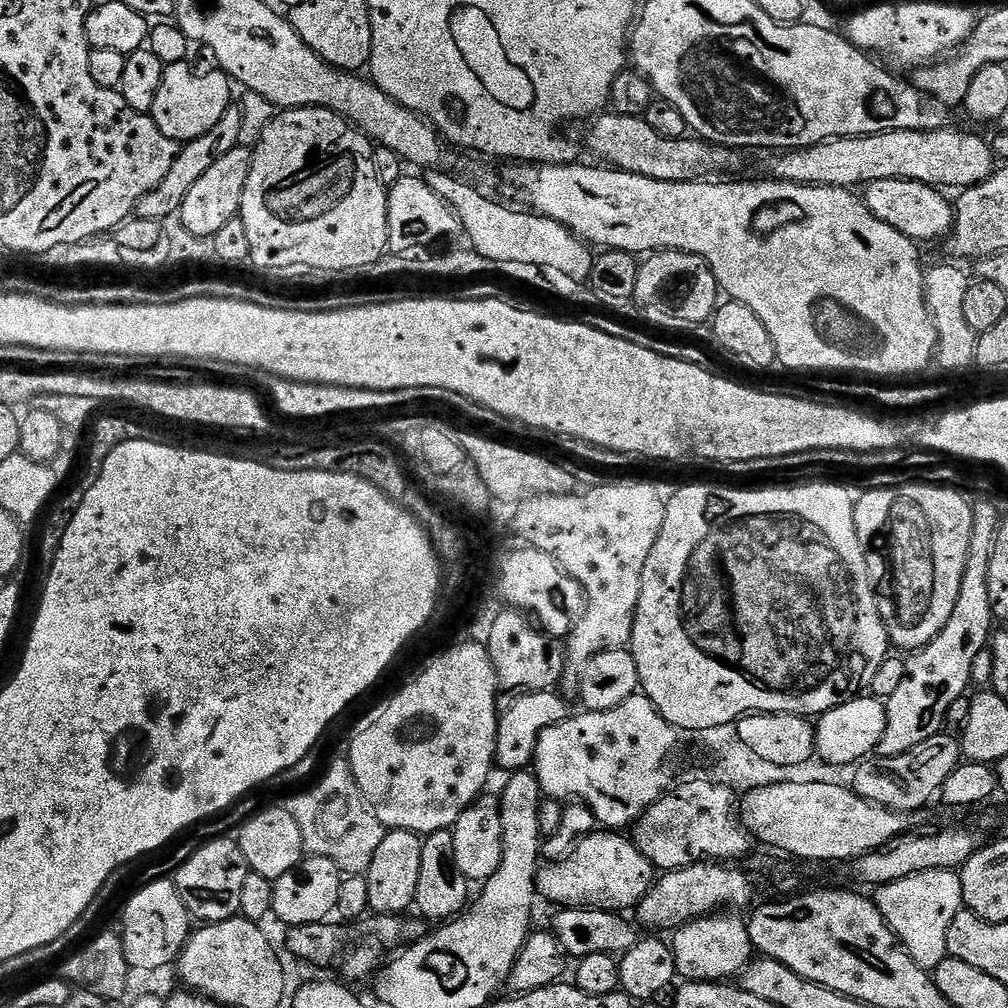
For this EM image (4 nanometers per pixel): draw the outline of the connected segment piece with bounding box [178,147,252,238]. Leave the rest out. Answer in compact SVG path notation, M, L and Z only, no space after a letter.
M247 147L230 150L220 161L214 162L194 187L186 194L186 202L182 202L178 218L195 236L210 236L215 238L218 230L226 226L226 222L237 219L240 215L242 198L248 185L248 175L252 173L252 152Z

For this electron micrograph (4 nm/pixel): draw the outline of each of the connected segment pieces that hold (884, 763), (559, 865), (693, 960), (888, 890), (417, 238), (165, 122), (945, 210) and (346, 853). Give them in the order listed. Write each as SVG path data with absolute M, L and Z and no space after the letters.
M947 734L934 738L926 738L926 742L919 744L901 756L880 756L871 762L864 762L855 769L855 787L860 790L872 788L870 799L874 804L880 804L891 812L909 814L924 808L932 799L941 795L946 778L962 762L962 744Z
M597 830L591 832L565 860L545 863L536 873L536 890L541 901L560 904L556 906L561 909L597 908L624 914L646 898L657 879L657 869L627 835L616 830Z
M713 914L676 929L670 936L670 947L676 963L676 975L681 981L707 984L728 982L739 977L754 959L748 925L736 914Z
M943 868L910 874L910 878L898 878L898 882L879 885L875 892L876 908L886 926L919 968L935 970L942 961L949 959L946 934L950 934L950 922L956 917L960 894L955 871Z
M402 174L398 182L388 188L388 252L393 256L411 253L411 248L432 244L451 232L461 231L460 219L450 210L434 190L430 190L427 179Z
M185 62L169 64L165 67L162 74L162 86L158 86L158 95L154 98L154 106L150 113L158 130L162 130L166 138L174 138L177 142L202 138L206 130L218 126L218 122L233 103L233 85L229 77L219 70L195 72L190 65L191 63Z
M879 180L867 185L862 192L863 202L874 218L894 226L894 230L917 242L936 240L939 236L944 238L951 233L954 227L954 204L944 196L947 195L941 189L913 180Z
M347 763L334 765L309 792L287 801L286 807L298 822L298 830L302 830L305 853L329 856L341 873L349 876L367 873L378 846L382 846L386 829L382 822L378 822L362 790L358 790L352 769Z

